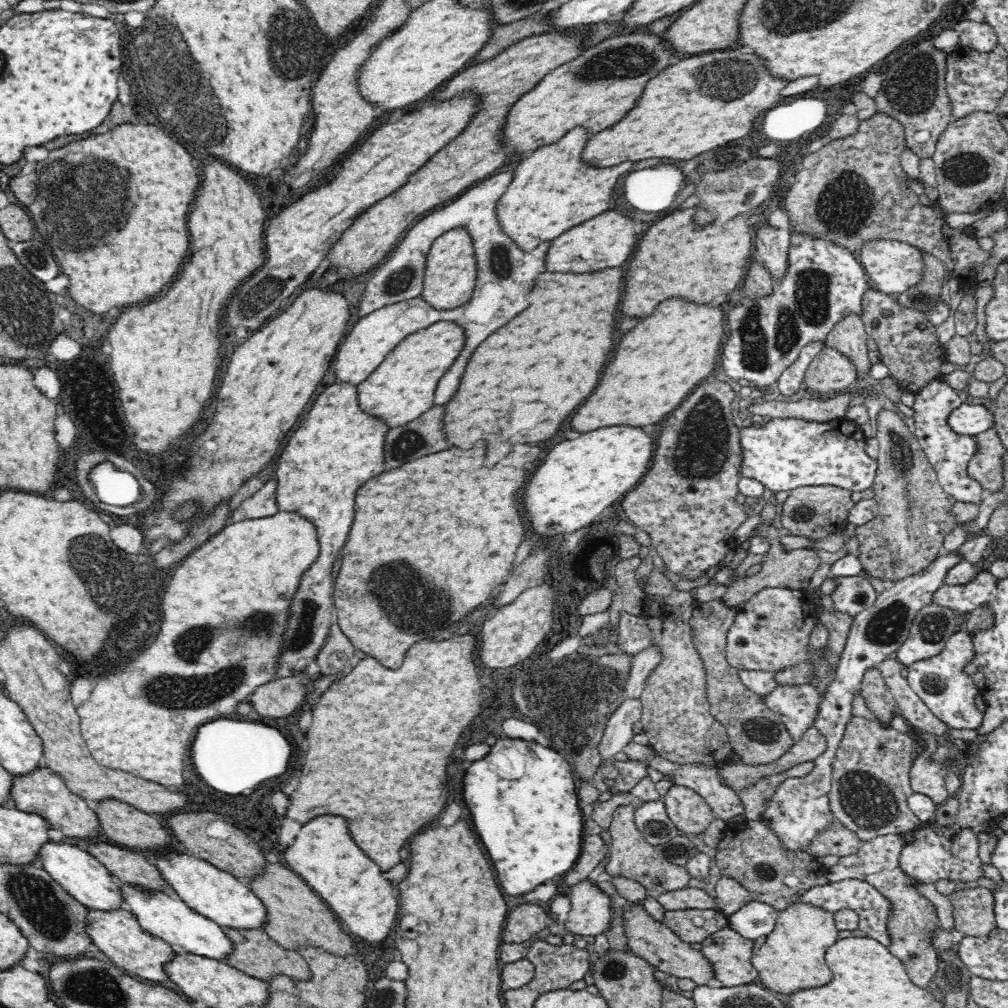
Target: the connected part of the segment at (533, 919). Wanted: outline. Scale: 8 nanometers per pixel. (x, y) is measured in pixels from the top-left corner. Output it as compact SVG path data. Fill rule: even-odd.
M526 902L515 908L516 910L508 914L506 926L502 932L502 940L506 943L520 944L531 941L545 924L551 923L539 905Z

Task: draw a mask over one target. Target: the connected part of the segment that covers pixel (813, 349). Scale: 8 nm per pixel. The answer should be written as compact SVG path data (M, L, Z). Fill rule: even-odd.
M814 340L814 342L808 342L796 362L792 362L778 378L778 389L782 399L797 398L804 392L802 381L804 378L804 372L810 364L811 360L824 348L825 344L822 340Z

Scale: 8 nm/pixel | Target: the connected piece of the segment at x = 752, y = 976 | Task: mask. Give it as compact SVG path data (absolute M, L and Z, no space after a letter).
M728 926L700 943L700 951L712 965L715 985L730 987L759 982L759 972L751 963L753 940Z

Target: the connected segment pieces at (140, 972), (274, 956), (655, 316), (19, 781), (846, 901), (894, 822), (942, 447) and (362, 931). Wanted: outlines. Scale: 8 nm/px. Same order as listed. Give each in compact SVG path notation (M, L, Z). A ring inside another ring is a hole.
M124 906L114 908L114 910L86 908L86 928L84 931L86 931L92 943L121 970L156 983L168 980L162 966L164 966L164 962L168 962L174 956L176 949L173 945L142 929L136 921L136 915Z
M222 926L222 931L232 943L232 952L228 952L225 962L250 976L262 980L272 979L274 974L284 974L293 981L310 979L310 969L306 959L298 952L284 948L274 939L271 939L262 928L230 928Z
M676 298L662 302L650 316L636 324L614 348L614 354L602 374L602 382L596 386L594 394L586 398L586 402L576 410L572 418L572 430L590 432L602 426L643 427L648 424L656 425L660 420L664 420L680 406L680 402L690 394L690 390L698 386L716 368L718 352L726 332L725 315L722 306L696 306Z
M44 764L29 772L28 775L13 775L10 799L14 801L16 809L34 813L46 819L50 823L50 828L62 830L69 840L79 842L104 838L98 817L92 811L89 801L74 794L57 772Z
M849 878L838 882L829 882L825 885L816 885L807 890L800 900L812 903L820 908L826 908L832 912L840 910L840 908L851 908L859 916L859 929L866 932L867 936L881 942L884 946L888 946L888 931L886 931L886 916L890 910L890 901L882 896L874 886L868 881Z
M861 716L849 718L832 764L829 805L835 818L855 832L862 842L922 828L920 819L907 803L908 797L915 793L909 774L916 744L906 733L880 726L876 720Z
M942 375L936 376L928 384L924 384L915 393L914 433L936 471L940 486L956 501L979 504L986 494L981 490L978 481L968 477L968 473L966 473L968 461L976 452L976 441L974 441L974 437L952 431L952 427L946 421L948 414L961 405L956 393L957 391L942 379Z
M318 816L302 826L298 838L290 848L286 848L286 864L296 870L308 886L316 888L316 894L330 904L330 910L340 922L342 929L350 933L357 942L382 942L392 930L396 914L398 914L398 900L392 884L382 876L380 868L350 840L350 832L346 820L340 816Z

